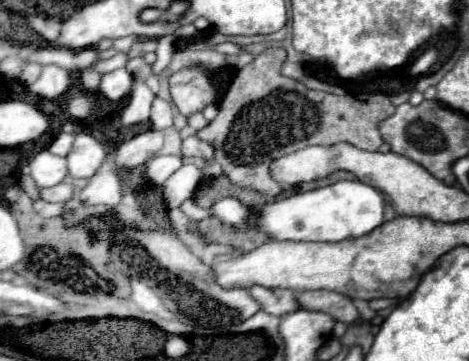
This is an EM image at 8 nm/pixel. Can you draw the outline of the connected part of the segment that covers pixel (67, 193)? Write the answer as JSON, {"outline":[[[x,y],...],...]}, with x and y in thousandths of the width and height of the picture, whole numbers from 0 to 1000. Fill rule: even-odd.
{"outline":[[[126,507],[126,512],[117,512],[117,518],[83,524],[83,535],[87,535],[87,551],[122,562],[122,557],[143,557],[143,551],[160,546],[160,540],[164,540],[164,524],[160,524],[160,512],[151,512],[151,507]]]}

